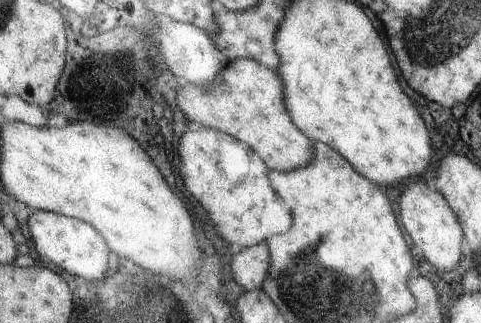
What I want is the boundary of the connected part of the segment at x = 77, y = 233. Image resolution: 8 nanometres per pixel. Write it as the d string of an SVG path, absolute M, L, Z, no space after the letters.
M32 211L28 218L31 239L36 251L43 257L47 257L52 263L63 267L65 271L73 273L75 277L85 279L101 279L105 277L109 269L109 245L99 231L95 231L93 225L85 223L77 218L58 214L50 211Z

